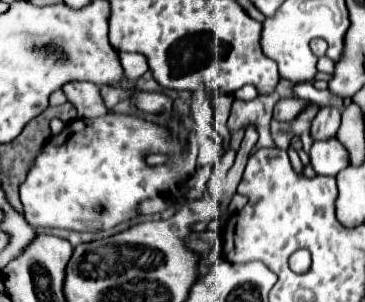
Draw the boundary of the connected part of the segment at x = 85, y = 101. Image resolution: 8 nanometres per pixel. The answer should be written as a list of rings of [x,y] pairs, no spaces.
[[[68,82],[62,86],[62,90],[64,90],[66,98],[76,106],[78,118],[96,118],[96,116],[104,116],[108,112],[96,84]]]

